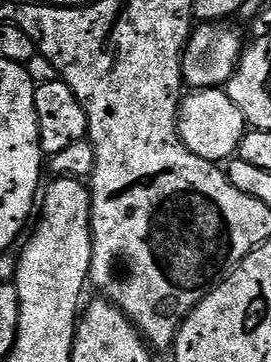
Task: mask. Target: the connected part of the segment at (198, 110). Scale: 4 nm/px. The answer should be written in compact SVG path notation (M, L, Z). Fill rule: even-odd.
M200 88L188 91L182 97L179 105L179 136L183 140L183 145L193 154L197 154L197 158L205 158L212 162L230 161L238 153L247 131L249 125L245 114L237 110L233 98L229 98L223 88Z

